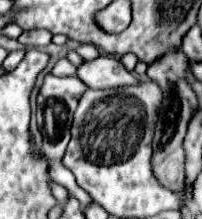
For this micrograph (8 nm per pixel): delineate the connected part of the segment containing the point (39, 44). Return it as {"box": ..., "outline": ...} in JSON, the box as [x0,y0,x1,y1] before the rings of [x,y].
{"box":[17,30,51,48],"outline":[[[31,30],[31,32],[23,32],[17,40],[29,48],[43,48],[51,42],[51,34],[47,30]]]}

